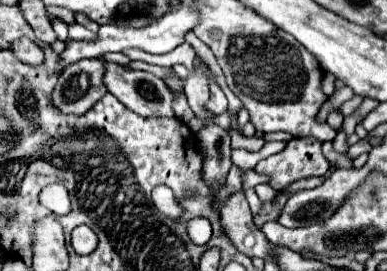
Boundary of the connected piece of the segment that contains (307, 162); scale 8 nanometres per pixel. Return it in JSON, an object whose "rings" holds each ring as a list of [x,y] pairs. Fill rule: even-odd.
{"rings":[[[313,137],[291,139],[281,153],[259,161],[255,167],[259,175],[269,175],[269,185],[277,191],[305,177],[325,175],[327,169],[329,161],[321,151],[321,141]]]}

